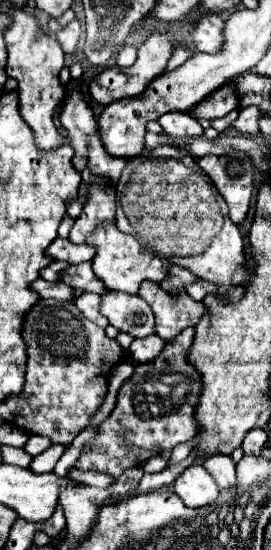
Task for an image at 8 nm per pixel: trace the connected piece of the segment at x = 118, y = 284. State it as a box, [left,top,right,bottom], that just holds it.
[88,223,170,295]

